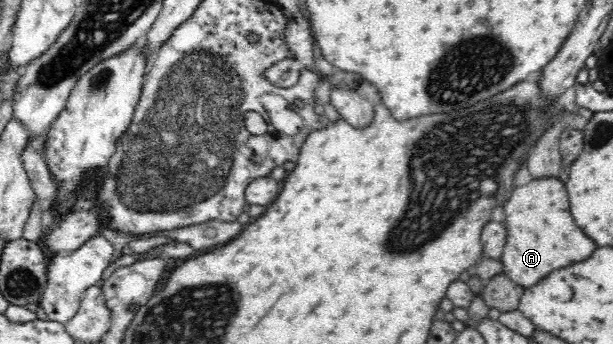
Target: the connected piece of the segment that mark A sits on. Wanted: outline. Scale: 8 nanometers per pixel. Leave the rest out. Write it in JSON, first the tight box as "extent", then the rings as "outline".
{"extent":[500,178,597,289],"outline":[[[539,178],[522,187],[514,187],[509,200],[503,204],[503,207],[507,215],[505,219],[507,243],[500,259],[503,264],[502,272],[524,289],[533,288],[535,284],[539,284],[543,278],[549,277],[549,274],[553,274],[555,270],[571,266],[573,262],[583,262],[597,250],[597,244],[587,234],[583,234],[577,222],[573,222],[565,185],[559,181],[559,178]]]}

